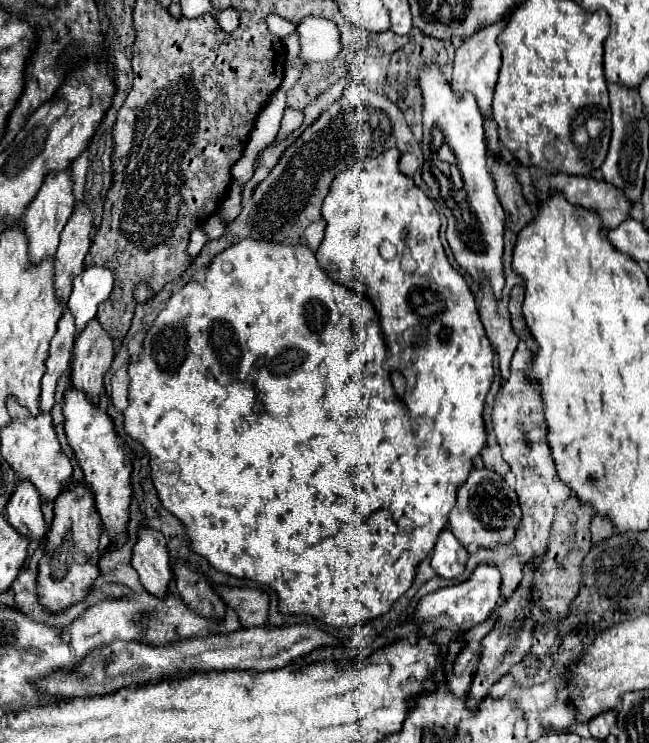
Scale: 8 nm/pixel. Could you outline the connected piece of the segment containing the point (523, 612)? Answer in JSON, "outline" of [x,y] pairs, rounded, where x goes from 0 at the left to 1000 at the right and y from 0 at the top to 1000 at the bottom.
{"outline":[[[814,759],[807,764],[807,781],[804,786],[798,789],[798,794],[777,810],[773,816],[773,829],[770,829],[770,818],[767,818],[767,837],[761,843],[761,848],[743,861],[743,869],[746,869],[746,878],[743,878],[743,886],[740,886],[740,896],[737,896],[737,904],[730,907],[730,915],[727,915],[727,923],[721,929],[721,942],[718,942],[718,950],[721,956],[730,956],[743,939],[749,939],[749,934],[755,931],[758,921],[764,921],[777,907],[783,907],[783,902],[798,894],[817,875],[820,869],[820,859],[823,859],[823,837],[817,832],[817,821],[820,821],[820,813],[817,813],[817,783],[820,783],[820,775],[823,775],[823,764],[820,759]]]}

